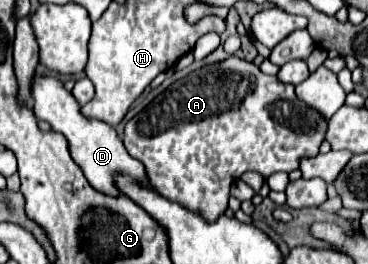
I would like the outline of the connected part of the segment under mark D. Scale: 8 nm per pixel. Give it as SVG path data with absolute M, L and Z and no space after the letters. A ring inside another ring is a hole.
M34 78L34 84L32 84L32 98L34 98L34 114L38 120L46 120L52 130L60 132L66 136L68 144L70 144L70 154L74 158L74 162L82 168L82 172L86 174L88 182L108 194L108 196L124 196L120 190L118 190L118 184L114 182L114 176L116 174L126 174L130 176L134 182L138 182L140 186L146 186L150 188L150 182L146 178L146 168L142 166L142 162L138 162L136 158L132 158L122 140L118 138L118 134L112 134L112 136L106 136L106 130L114 130L112 126L108 126L106 122L100 122L100 120L88 120L80 114L80 106L78 102L74 100L74 96L70 92L64 90L62 82L56 80L56 78Z

